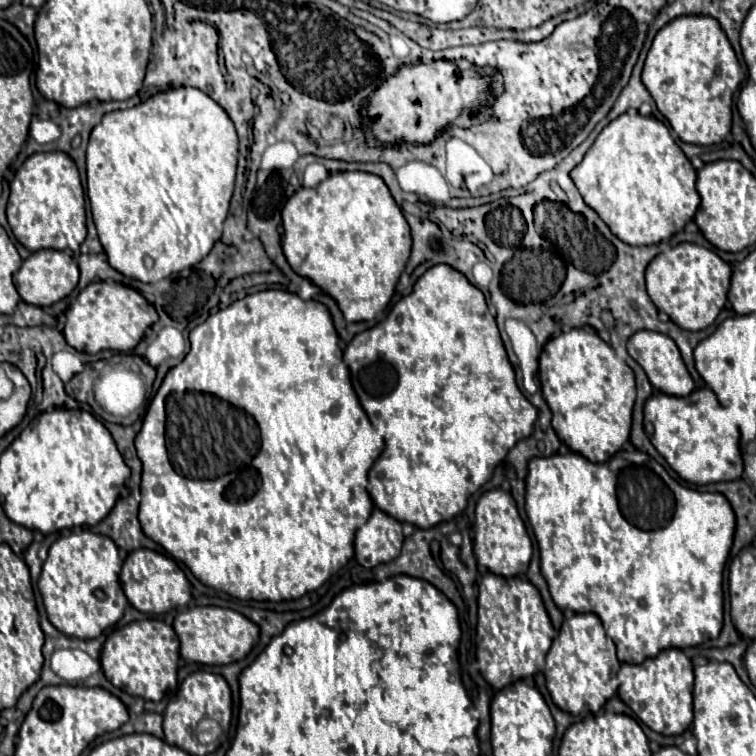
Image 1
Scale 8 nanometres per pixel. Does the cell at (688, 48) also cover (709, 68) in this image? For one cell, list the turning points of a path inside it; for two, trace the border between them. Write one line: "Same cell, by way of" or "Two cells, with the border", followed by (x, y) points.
Same cell, by way of (711, 66)

